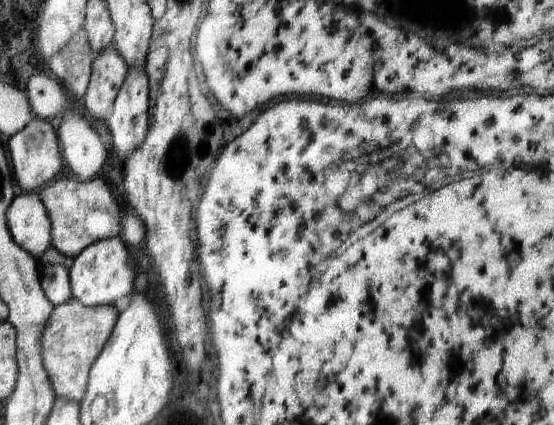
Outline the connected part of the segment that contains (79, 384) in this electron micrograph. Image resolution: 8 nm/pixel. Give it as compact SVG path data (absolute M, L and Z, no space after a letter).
M75 298L53 309L42 333L42 365L56 398L82 401L91 366L106 346L117 320L118 311L113 306L84 306Z

